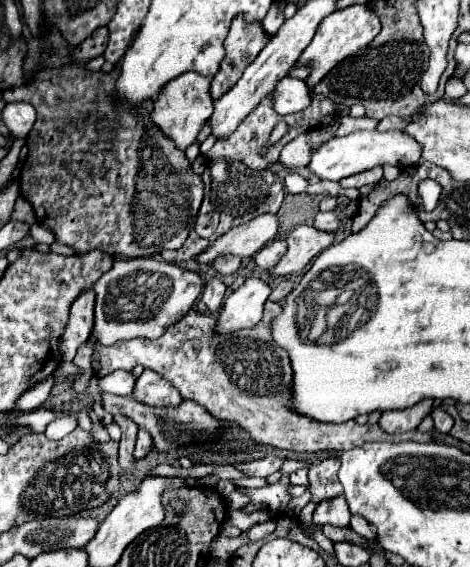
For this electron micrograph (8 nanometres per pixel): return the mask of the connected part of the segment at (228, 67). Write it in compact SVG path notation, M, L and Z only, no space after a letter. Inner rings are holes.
M236 16L232 20L230 32L224 40L226 56L224 56L216 76L212 78L212 86L210 86L212 100L218 100L222 94L226 94L238 82L244 68L260 54L260 50L268 44L270 38L272 36L264 32L262 22L246 24L246 20L242 20L242 16Z

